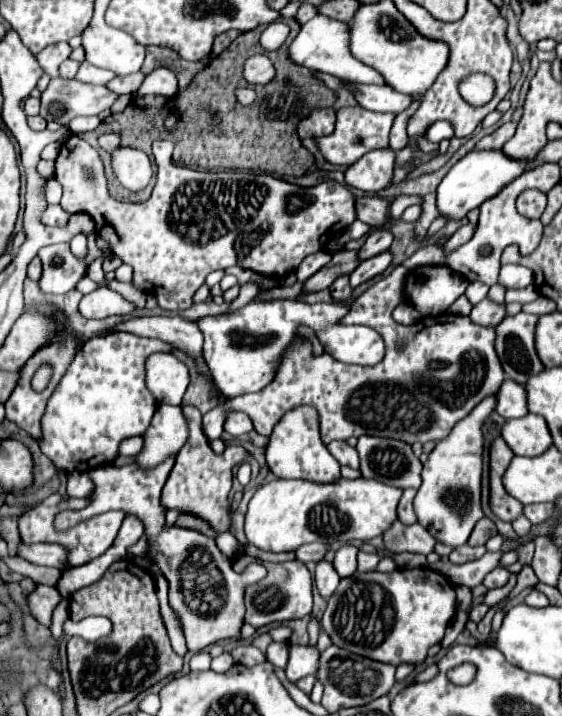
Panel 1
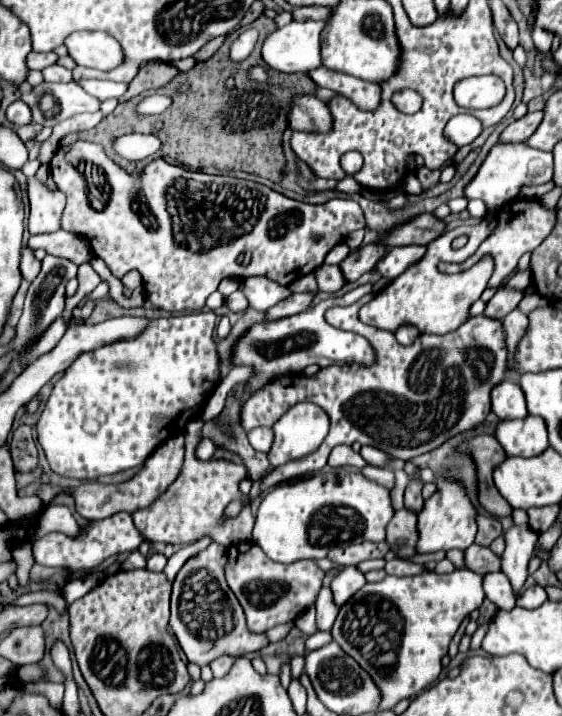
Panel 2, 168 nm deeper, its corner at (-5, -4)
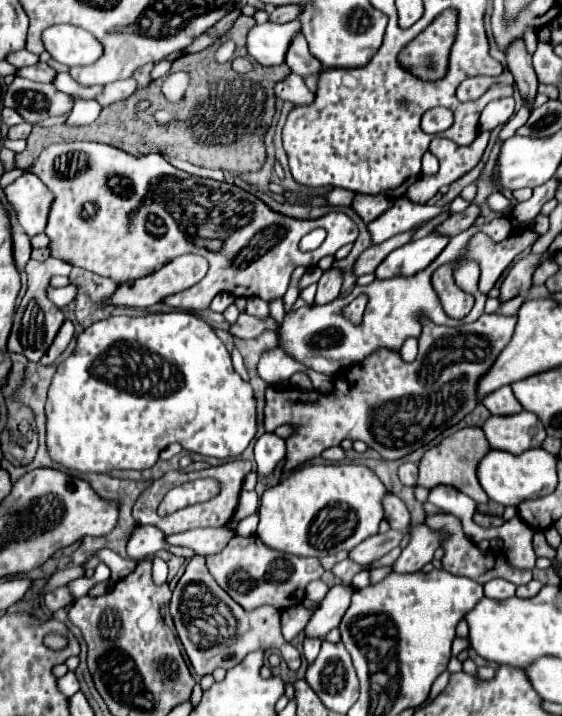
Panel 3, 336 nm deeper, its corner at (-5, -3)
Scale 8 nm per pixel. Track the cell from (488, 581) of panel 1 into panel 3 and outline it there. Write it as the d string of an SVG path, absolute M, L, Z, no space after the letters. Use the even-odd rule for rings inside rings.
M493 579L485 587L485 595L491 599L509 599L515 597L515 585L505 579Z

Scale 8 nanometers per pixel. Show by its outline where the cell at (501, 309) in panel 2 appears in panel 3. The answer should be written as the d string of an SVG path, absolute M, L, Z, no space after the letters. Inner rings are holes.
M525 255L513 263L501 283L501 301L507 301L519 293L527 293L533 285L533 273L539 267L541 255Z

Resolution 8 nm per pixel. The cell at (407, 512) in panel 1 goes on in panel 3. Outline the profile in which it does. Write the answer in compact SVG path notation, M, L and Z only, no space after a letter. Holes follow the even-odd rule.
M403 463L399 467L399 479L401 479L403 485L413 487L415 481L417 481L417 465L415 463Z

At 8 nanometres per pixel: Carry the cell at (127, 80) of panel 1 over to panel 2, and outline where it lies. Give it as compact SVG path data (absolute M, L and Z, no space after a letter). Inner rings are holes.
M81 80L79 82L91 96L99 98L99 100L107 100L107 98L121 98L127 92L127 84L119 84L119 82L109 82L109 80Z

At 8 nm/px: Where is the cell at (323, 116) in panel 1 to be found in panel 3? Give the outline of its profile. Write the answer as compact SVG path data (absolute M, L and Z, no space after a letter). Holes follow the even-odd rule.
M295 73L287 75L287 79L283 79L283 81L279 81L279 83L275 85L275 95L277 95L279 99L283 99L283 101L291 101L293 105L307 105L307 103L311 103L313 97L315 97L315 95L305 87L303 77L299 77L299 75L295 75Z

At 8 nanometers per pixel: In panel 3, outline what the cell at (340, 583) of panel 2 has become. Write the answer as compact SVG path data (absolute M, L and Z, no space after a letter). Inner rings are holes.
M335 585L329 589L325 599L321 601L321 609L311 617L305 627L305 637L311 639L325 639L325 635L339 627L349 603L351 603L353 589L347 585Z

